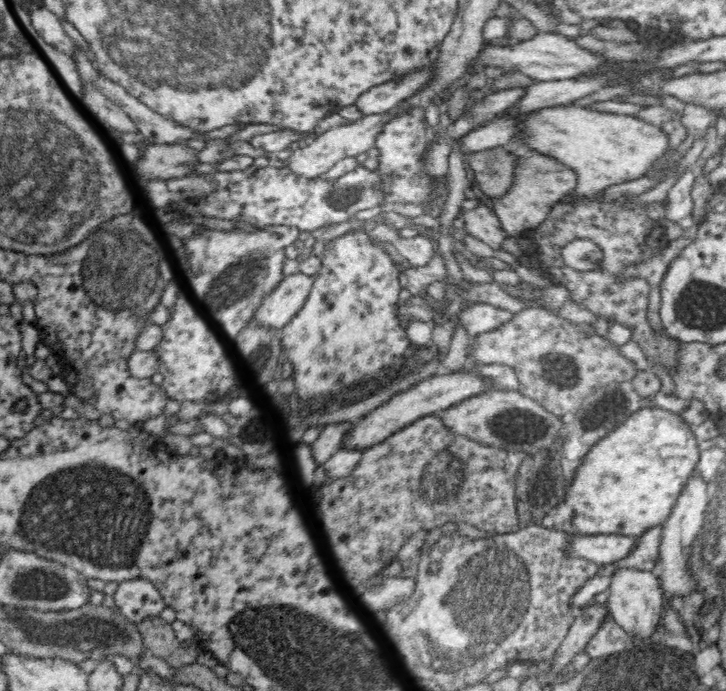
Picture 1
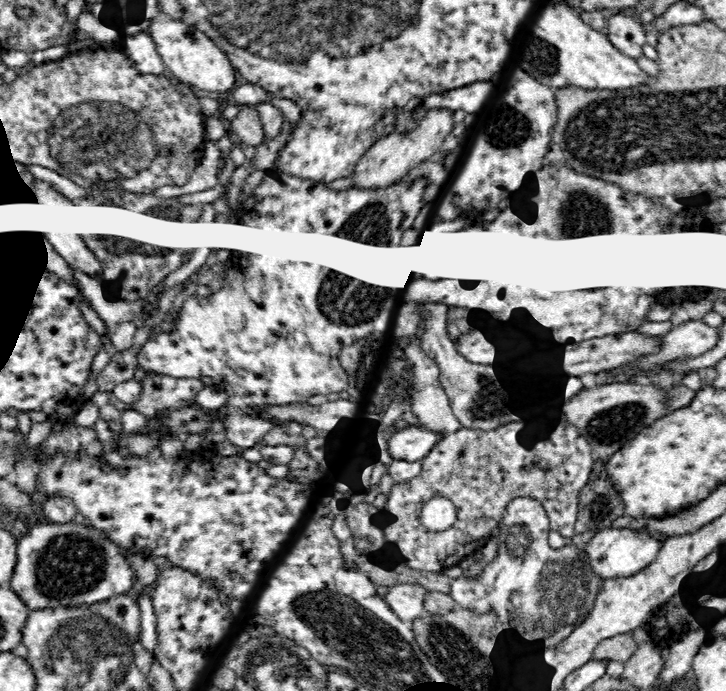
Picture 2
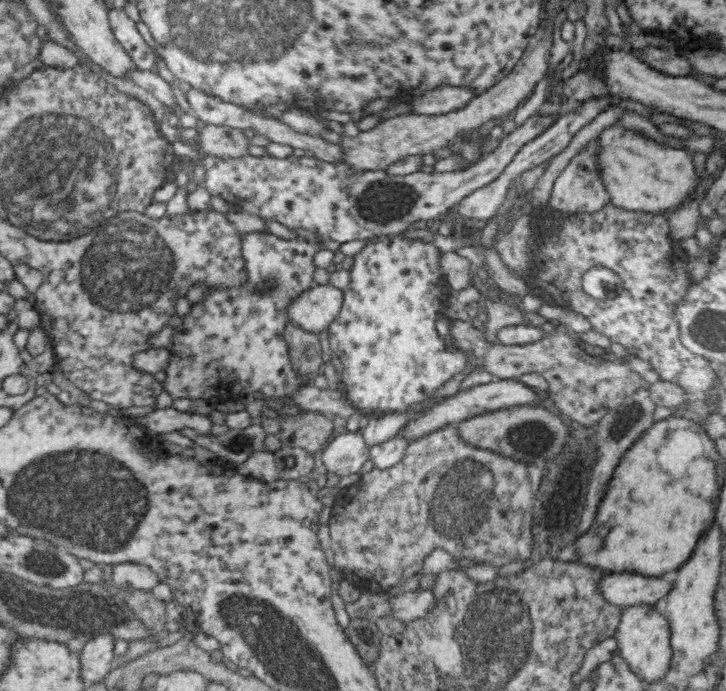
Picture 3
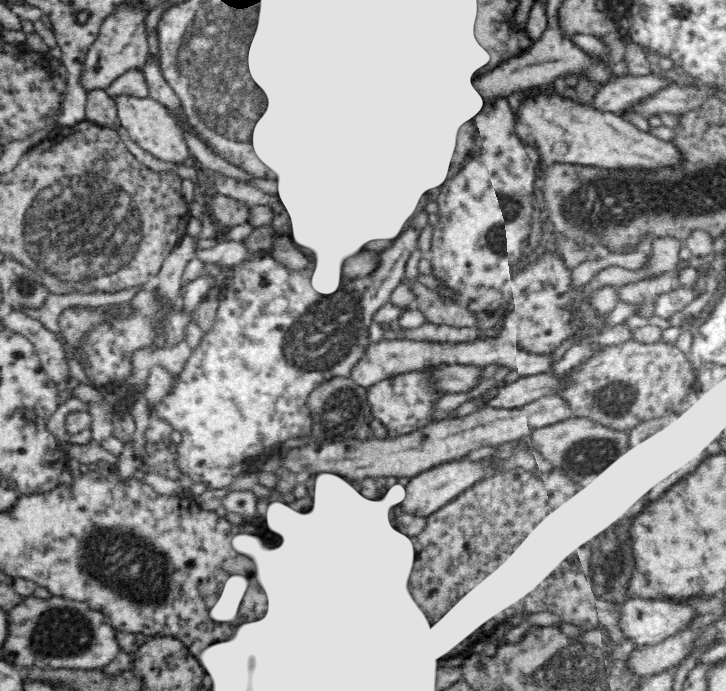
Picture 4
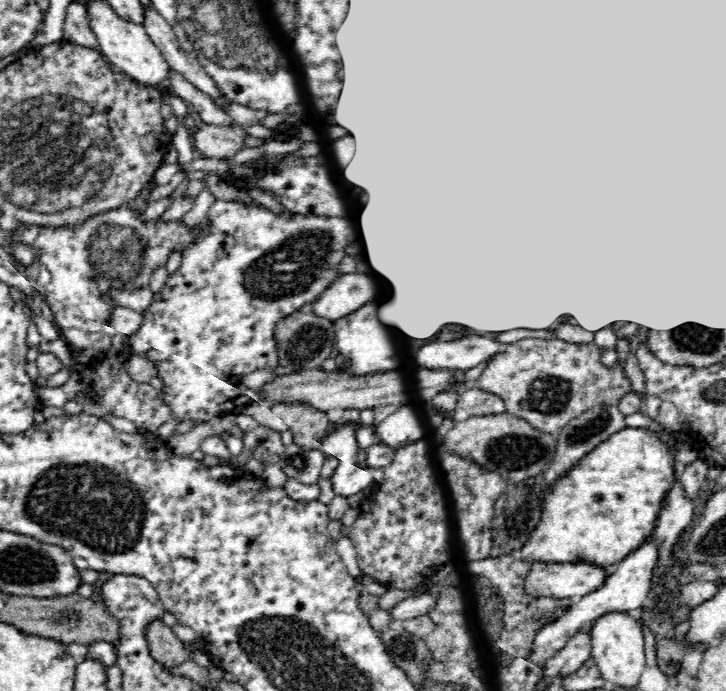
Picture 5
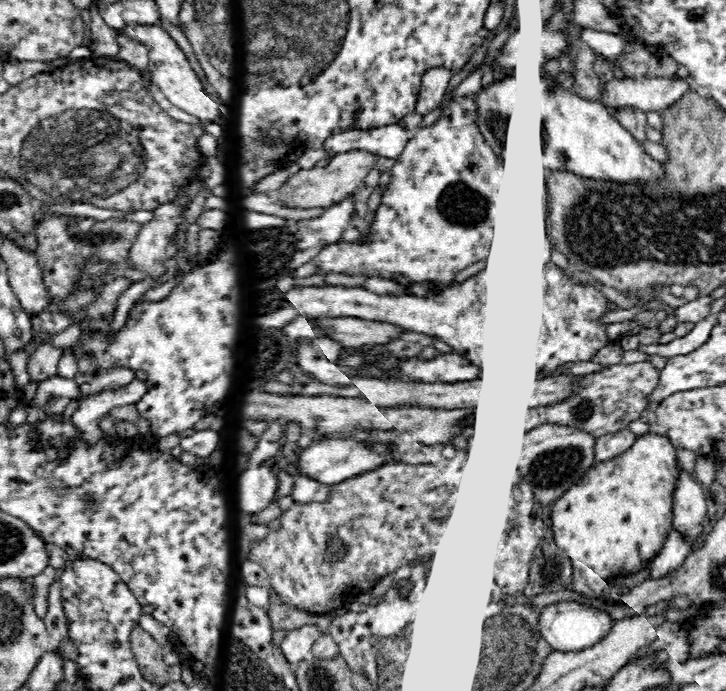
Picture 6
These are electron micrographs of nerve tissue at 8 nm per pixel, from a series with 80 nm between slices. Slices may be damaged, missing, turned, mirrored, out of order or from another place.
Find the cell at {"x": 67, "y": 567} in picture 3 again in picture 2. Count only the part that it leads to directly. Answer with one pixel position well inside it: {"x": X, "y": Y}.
{"x": 57, "y": 565}

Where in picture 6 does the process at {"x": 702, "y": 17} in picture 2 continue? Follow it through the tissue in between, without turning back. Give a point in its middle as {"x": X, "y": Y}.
{"x": 654, "y": 95}

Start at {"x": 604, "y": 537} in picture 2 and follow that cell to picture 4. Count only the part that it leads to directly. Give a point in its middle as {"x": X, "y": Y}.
{"x": 644, "y": 621}

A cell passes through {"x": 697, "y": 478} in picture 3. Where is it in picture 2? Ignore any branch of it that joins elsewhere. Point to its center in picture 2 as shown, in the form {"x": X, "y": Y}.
{"x": 676, "y": 462}

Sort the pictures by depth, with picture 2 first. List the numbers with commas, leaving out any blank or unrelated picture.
2, 6, 4, 5, 1, 3

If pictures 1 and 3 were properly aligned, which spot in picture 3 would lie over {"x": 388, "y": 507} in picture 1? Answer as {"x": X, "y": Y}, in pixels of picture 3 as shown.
{"x": 411, "y": 518}

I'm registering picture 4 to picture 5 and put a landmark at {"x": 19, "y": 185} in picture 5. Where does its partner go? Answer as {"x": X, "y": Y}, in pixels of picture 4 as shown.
{"x": 56, "y": 259}

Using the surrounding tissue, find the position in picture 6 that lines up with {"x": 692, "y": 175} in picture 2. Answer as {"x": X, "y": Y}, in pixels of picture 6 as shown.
{"x": 669, "y": 282}

